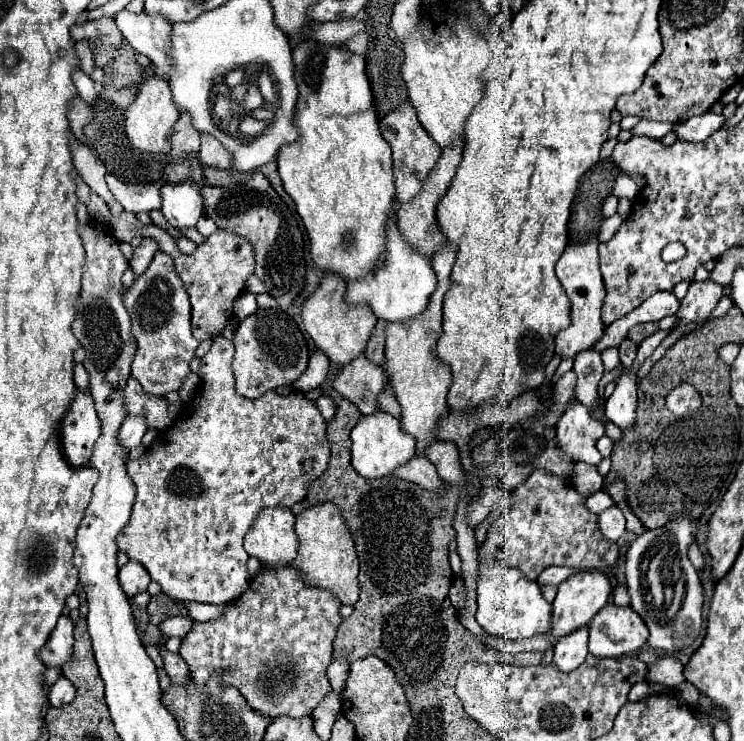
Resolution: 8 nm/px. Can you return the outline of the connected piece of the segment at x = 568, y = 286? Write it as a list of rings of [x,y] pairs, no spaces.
[[[592,239],[586,245],[568,245],[560,261],[556,263],[556,277],[560,279],[570,299],[570,325],[562,329],[554,339],[554,353],[560,359],[574,359],[576,353],[592,349],[604,335],[604,323],[600,319],[600,309],[602,309],[606,291],[602,285],[596,247],[598,247],[598,239]]]

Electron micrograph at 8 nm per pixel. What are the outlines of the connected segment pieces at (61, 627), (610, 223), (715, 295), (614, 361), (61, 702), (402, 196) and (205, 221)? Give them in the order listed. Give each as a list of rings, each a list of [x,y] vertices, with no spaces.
[[[62,615],[58,619],[56,629],[48,637],[46,645],[40,649],[38,657],[44,661],[44,665],[62,667],[72,655],[72,643],[74,643],[74,621]]]
[[[612,215],[612,217],[604,219],[604,223],[602,223],[602,227],[600,227],[600,241],[602,241],[602,243],[610,241],[610,237],[618,231],[620,223],[622,223],[622,219],[620,219],[618,215]]]
[[[694,281],[686,297],[680,301],[680,309],[674,313],[674,317],[678,319],[678,325],[674,325],[670,333],[676,331],[678,327],[686,327],[692,323],[704,325],[722,295],[724,295],[724,289],[720,285],[714,285],[712,281]]]
[[[608,347],[602,351],[602,361],[604,361],[604,367],[606,369],[614,369],[620,365],[620,359],[618,359],[618,347]]]
[[[60,675],[60,679],[48,691],[48,701],[52,707],[64,707],[74,699],[74,693],[76,693],[74,685],[66,677]]]
[[[402,103],[396,111],[388,113],[380,121],[380,131],[382,131],[382,137],[388,141],[388,145],[392,147],[394,179],[396,179],[396,201],[406,203],[420,191],[422,181],[426,179],[426,175],[430,173],[430,169],[438,161],[442,147],[438,143],[434,143],[434,139],[420,125],[420,121],[416,117],[416,111],[410,103]]]
[[[202,215],[202,217],[198,219],[198,225],[196,225],[196,229],[198,229],[198,233],[200,233],[200,235],[204,235],[204,237],[210,237],[210,235],[216,231],[216,225],[214,225],[214,221],[212,221],[210,217]]]

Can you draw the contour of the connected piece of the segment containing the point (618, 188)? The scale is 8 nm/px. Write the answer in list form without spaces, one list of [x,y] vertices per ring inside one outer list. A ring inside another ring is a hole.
[[[627,175],[617,177],[613,185],[613,194],[617,197],[635,199],[640,191],[641,189],[636,182]]]

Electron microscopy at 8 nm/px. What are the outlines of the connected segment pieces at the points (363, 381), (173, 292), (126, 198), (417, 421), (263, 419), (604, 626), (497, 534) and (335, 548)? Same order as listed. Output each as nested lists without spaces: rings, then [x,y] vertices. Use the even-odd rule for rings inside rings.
[[[358,355],[334,381],[334,389],[348,401],[352,401],[362,415],[372,415],[378,411],[376,397],[386,387],[386,373],[380,365]]]
[[[158,251],[150,269],[134,281],[132,289],[126,289],[124,301],[130,309],[132,335],[138,345],[132,363],[132,377],[150,395],[164,397],[170,391],[178,391],[180,383],[190,373],[188,363],[194,359],[198,339],[194,339],[190,331],[190,297],[174,269],[174,259],[168,253]]]
[[[106,175],[108,189],[112,191],[114,199],[124,207],[128,213],[150,213],[154,209],[162,209],[162,183],[150,185],[128,185],[118,181],[114,175]]]
[[[446,243],[442,249],[434,255],[434,271],[438,277],[438,287],[430,297],[430,303],[424,313],[418,317],[412,317],[402,323],[388,323],[386,325],[386,371],[390,375],[390,385],[398,397],[398,403],[402,407],[402,429],[416,437],[416,455],[424,455],[424,449],[436,441],[434,439],[434,427],[436,421],[446,413],[446,395],[448,387],[452,383],[452,373],[446,363],[442,363],[434,349],[442,335],[442,299],[450,287],[450,271],[456,261],[456,245]]]
[[[216,335],[214,337],[214,343],[212,343],[212,349],[202,357],[200,361],[200,387],[196,391],[196,395],[182,405],[182,409],[186,411],[180,411],[174,419],[172,425],[176,425],[176,433],[162,433],[148,449],[146,453],[136,459],[136,461],[128,461],[126,469],[128,469],[128,475],[130,479],[134,481],[136,485],[136,503],[134,503],[134,509],[132,509],[132,517],[130,517],[130,523],[126,525],[126,531],[122,531],[118,535],[118,549],[124,551],[132,561],[138,561],[140,565],[144,565],[144,569],[150,573],[152,581],[160,583],[162,591],[172,597],[172,599],[178,599],[178,601],[198,601],[198,603],[228,603],[228,601],[234,601],[238,599],[248,587],[250,587],[250,573],[246,569],[246,561],[248,561],[248,555],[242,547],[242,541],[244,541],[244,535],[248,531],[248,527],[252,525],[254,517],[258,515],[260,509],[264,507],[276,507],[276,505],[282,505],[282,507],[292,507],[294,503],[302,501],[306,491],[310,489],[310,485],[322,477],[322,473],[326,471],[328,467],[328,459],[330,459],[330,443],[326,439],[326,421],[324,417],[318,413],[316,405],[310,403],[302,393],[290,393],[290,395],[278,395],[276,391],[270,391],[258,399],[246,399],[246,397],[240,397],[236,395],[234,391],[234,375],[232,375],[232,355],[234,355],[234,345],[232,341],[224,339],[222,335]]]
[[[604,605],[590,621],[590,653],[596,657],[628,657],[646,645],[648,629],[632,607]]]
[[[532,473],[526,485],[520,485],[510,499],[510,507],[504,515],[500,515],[488,529],[484,541],[486,559],[502,561],[508,567],[520,569],[530,581],[536,581],[538,573],[542,573],[550,565],[574,567],[574,569],[606,569],[618,559],[618,545],[606,541],[596,525],[596,515],[584,509],[584,497],[580,497],[570,481],[554,481],[554,477],[546,477],[546,473]]]
[[[324,503],[302,511],[296,515],[296,535],[298,553],[296,559],[286,567],[298,569],[302,573],[304,585],[326,589],[342,605],[354,605],[358,601],[358,557],[354,551],[354,541],[338,509],[330,503]]]

